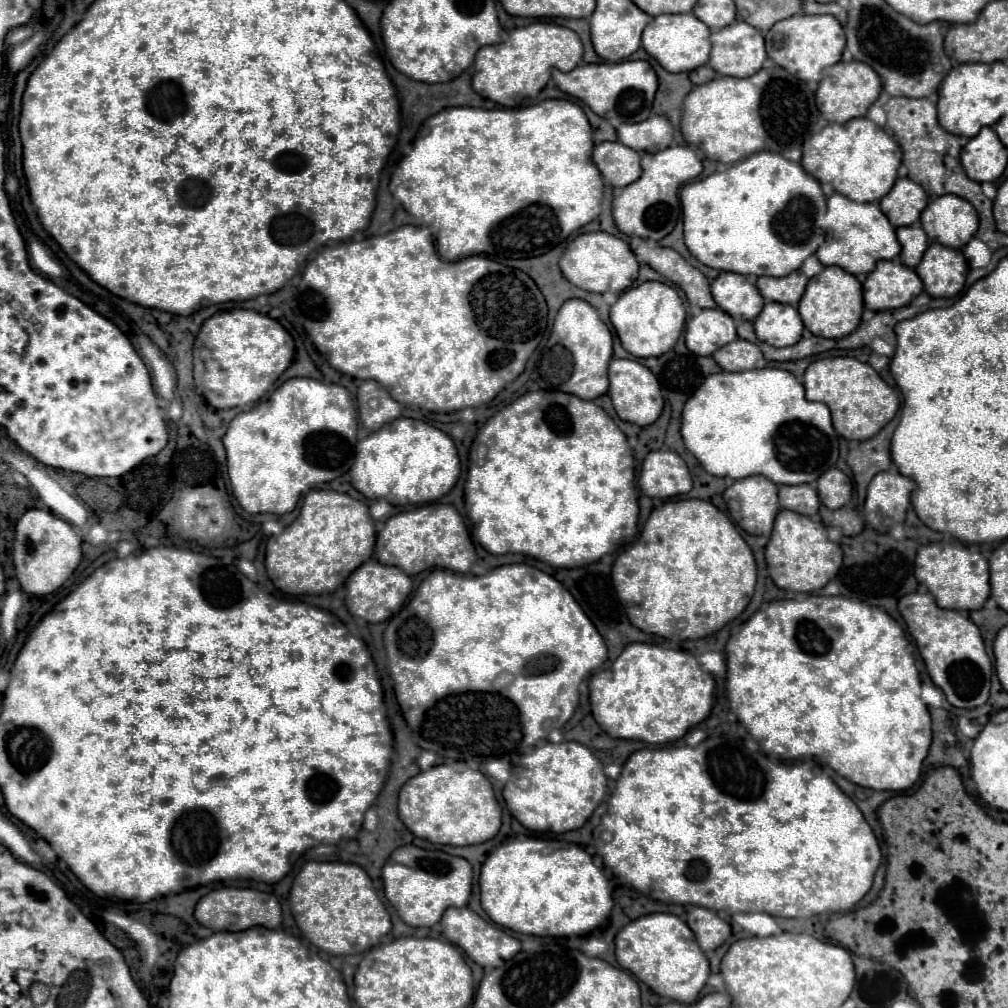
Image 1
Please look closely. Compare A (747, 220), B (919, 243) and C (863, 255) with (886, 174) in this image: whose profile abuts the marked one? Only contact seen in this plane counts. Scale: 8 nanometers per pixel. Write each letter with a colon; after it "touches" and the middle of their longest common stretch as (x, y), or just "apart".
A: touches (806, 170)
B: apart
C: touches (858, 202)

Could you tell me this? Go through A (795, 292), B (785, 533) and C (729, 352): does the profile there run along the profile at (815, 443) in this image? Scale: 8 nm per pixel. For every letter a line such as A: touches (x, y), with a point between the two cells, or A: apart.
A: apart
B: apart
C: touches (740, 370)

